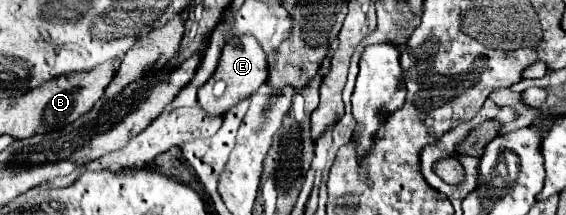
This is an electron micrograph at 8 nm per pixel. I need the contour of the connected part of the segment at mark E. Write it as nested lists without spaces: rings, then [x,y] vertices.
[[[240,36],[240,38],[228,38],[226,46],[222,50],[222,58],[218,62],[216,72],[212,78],[198,90],[198,104],[206,110],[206,114],[218,114],[224,116],[236,102],[246,100],[252,92],[256,92],[268,76],[266,70],[266,56],[260,48],[260,44],[252,36]]]

